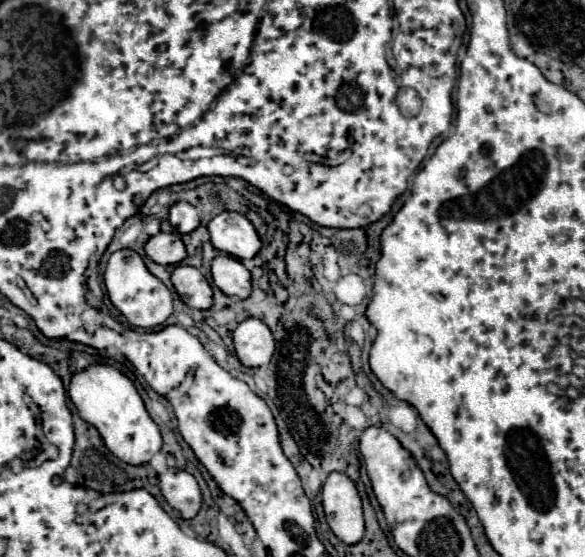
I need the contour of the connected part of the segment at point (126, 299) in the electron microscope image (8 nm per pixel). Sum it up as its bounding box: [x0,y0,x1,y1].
[104,249,172,329]

